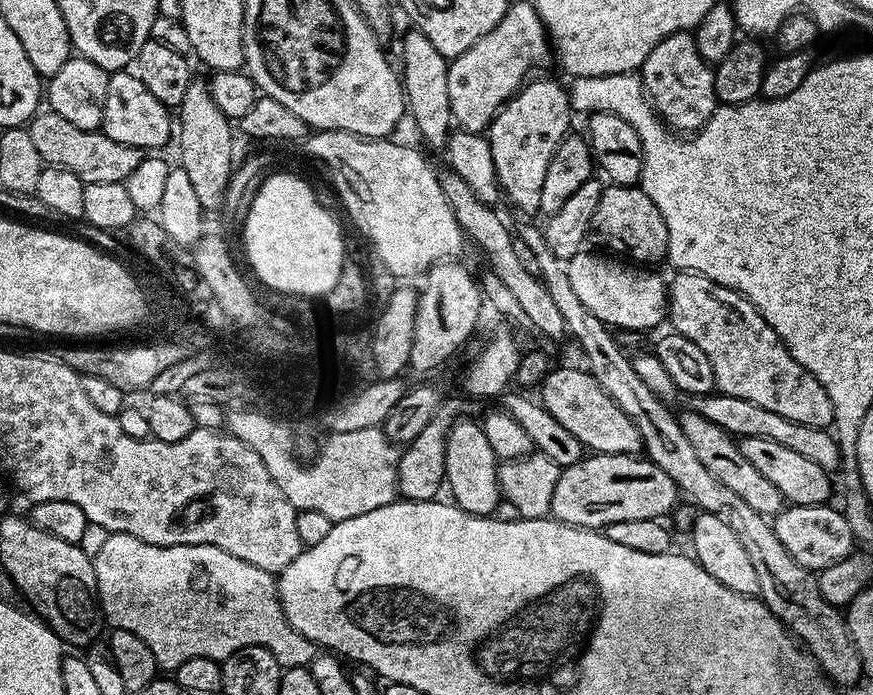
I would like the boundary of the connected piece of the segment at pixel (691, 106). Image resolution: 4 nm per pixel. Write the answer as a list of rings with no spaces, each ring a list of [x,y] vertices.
[[[691,31],[675,32],[662,38],[662,42],[658,42],[658,46],[654,46],[654,50],[650,50],[650,54],[644,59],[638,75],[649,100],[652,101],[652,107],[677,134],[699,132],[704,123],[716,113],[716,73],[713,65],[707,64],[702,54],[698,54],[696,37]]]

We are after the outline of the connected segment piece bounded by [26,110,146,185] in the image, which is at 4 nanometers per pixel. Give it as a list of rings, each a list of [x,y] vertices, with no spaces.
[[[51,110],[37,111],[26,127],[38,154],[42,154],[45,165],[70,170],[78,174],[78,178],[85,185],[94,182],[122,184],[126,178],[130,178],[130,174],[134,174],[138,162],[142,162],[146,155],[145,149],[114,142],[114,138],[110,138],[103,130],[78,130],[78,126],[66,122],[62,114]]]

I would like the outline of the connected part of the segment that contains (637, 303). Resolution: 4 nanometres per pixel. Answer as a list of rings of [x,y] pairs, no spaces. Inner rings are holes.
[[[581,250],[574,258],[570,258],[566,267],[570,286],[574,286],[574,294],[578,294],[582,306],[586,306],[590,314],[594,314],[603,324],[613,329],[629,328],[632,332],[644,332],[647,328],[656,328],[660,323],[665,323],[668,311],[665,277],[651,276],[648,273],[651,271],[641,270],[631,263],[621,262],[607,255],[595,256],[588,251]]]

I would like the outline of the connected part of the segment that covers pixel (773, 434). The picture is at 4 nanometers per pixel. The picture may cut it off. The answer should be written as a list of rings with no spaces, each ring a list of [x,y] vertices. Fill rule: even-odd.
[[[655,353],[635,355],[632,358],[638,376],[642,382],[646,383],[659,401],[668,407],[675,407],[676,404],[681,411],[700,413],[704,418],[709,418],[724,432],[734,438],[766,438],[770,442],[778,442],[778,446],[786,446],[786,450],[794,450],[802,454],[809,462],[815,462],[817,466],[822,466],[822,470],[828,473],[835,473],[835,468],[839,466],[842,453],[840,444],[835,435],[828,428],[811,428],[802,422],[790,422],[790,418],[782,418],[782,414],[774,414],[771,410],[766,410],[754,402],[746,402],[742,398],[733,398],[730,395],[711,392],[706,395],[691,395],[688,392],[680,391],[670,374],[662,367],[662,362],[658,361]]]

